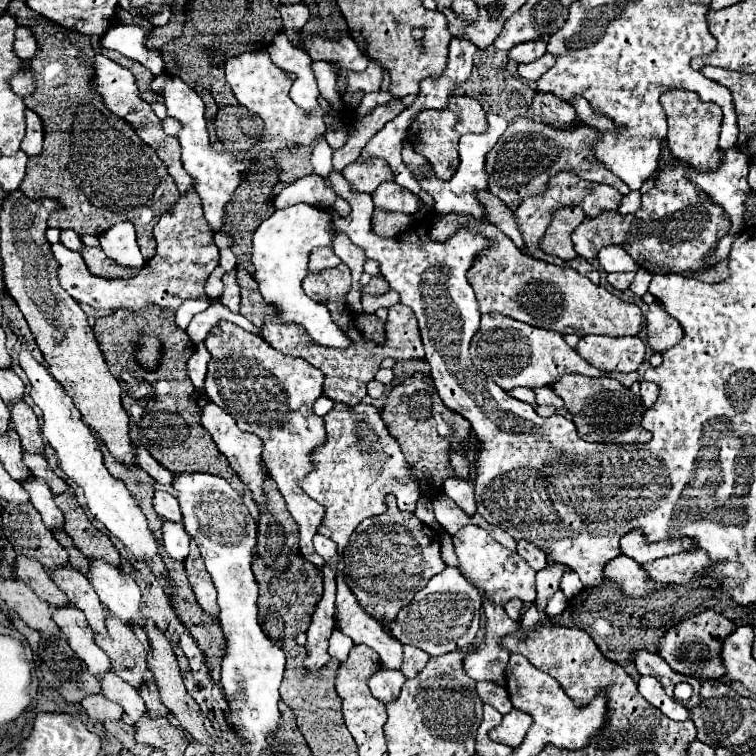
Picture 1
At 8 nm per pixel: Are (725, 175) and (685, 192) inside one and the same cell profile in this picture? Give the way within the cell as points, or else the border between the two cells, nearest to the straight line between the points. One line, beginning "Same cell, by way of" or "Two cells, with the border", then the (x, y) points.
Two cells, with the border (684, 172), (685, 177), (688, 177), (689, 181), (693, 182), (693, 185), (699, 187), (699, 189), (701, 189), (703, 193), (706, 193), (714, 202)

